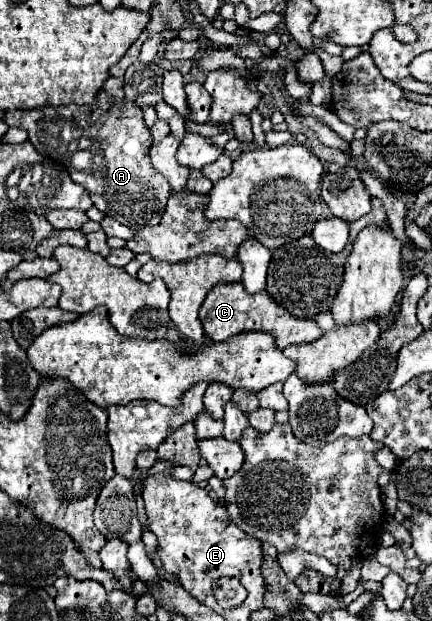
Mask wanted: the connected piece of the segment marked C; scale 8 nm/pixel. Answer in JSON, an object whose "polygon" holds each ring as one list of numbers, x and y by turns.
{"polygon":[[241,281,215,283,199,309,199,319,203,323,205,333,211,337,211,341,225,341,231,335,241,331,269,331,269,333,275,333,277,345,285,349,291,343,307,343,323,335,315,319,299,319,291,315,287,309,277,305,277,301,273,301,273,297,267,291,259,291,253,295,247,293]]}

